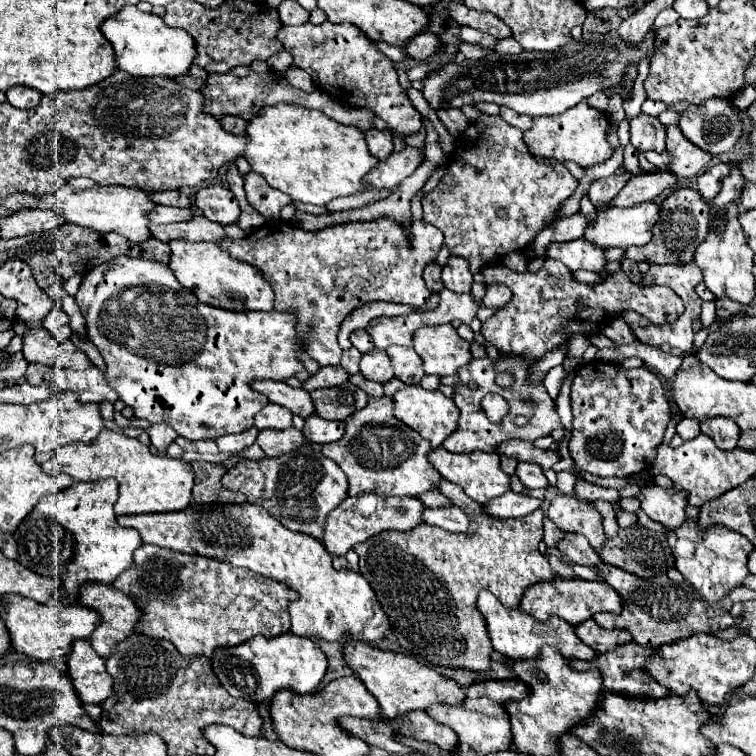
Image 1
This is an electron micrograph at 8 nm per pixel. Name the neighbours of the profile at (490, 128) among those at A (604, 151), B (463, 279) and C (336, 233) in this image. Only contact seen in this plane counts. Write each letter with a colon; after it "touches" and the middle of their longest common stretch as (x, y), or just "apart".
A: touches (522, 137)
B: touches (465, 260)
C: touches (437, 228)

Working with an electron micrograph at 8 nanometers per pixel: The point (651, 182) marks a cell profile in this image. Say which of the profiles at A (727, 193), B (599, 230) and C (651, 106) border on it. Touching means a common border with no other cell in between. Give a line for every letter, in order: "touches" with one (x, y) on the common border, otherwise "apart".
A: apart
B: touches (633, 205)
C: apart

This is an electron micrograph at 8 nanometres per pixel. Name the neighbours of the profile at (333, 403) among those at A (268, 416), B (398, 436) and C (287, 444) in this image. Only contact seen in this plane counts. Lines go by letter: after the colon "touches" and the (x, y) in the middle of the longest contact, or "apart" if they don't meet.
A: apart
B: touches (358, 410)
C: apart

